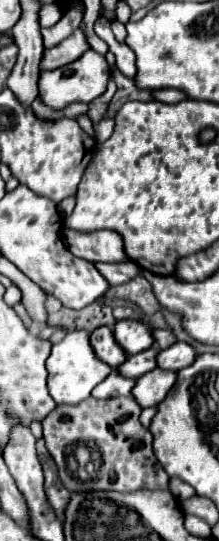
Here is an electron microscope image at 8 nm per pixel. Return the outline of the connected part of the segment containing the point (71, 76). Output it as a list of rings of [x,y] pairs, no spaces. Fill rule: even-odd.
[[[90,49],[76,63],[72,63],[68,67],[60,67],[54,71],[40,71],[38,97],[44,105],[48,105],[54,111],[62,111],[70,103],[90,105],[94,99],[98,99],[106,91],[108,79],[110,79],[110,69],[108,69],[106,59],[100,53],[96,53],[94,49]]]

